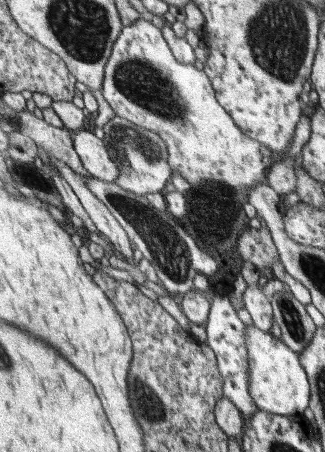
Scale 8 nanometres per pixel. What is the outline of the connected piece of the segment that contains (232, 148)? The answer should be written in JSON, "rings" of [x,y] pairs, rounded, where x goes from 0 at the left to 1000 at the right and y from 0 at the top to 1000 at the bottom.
{"rings":[[[428,42],[403,58],[382,60],[329,139],[317,190],[314,208],[354,252],[502,303],[523,338],[526,372],[575,405],[618,412],[668,398],[754,427],[797,405],[818,405],[822,374],[840,363],[840,336],[760,301],[723,274],[711,250],[674,226],[649,170],[628,153],[612,155],[600,139],[551,137],[495,62],[483,62],[471,49]]]}

